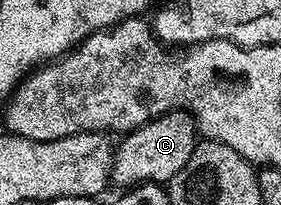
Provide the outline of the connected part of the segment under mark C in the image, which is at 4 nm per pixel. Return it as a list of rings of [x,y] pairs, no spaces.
[[[172,109],[169,113],[147,121],[142,127],[132,130],[115,146],[112,159],[111,184],[120,187],[135,187],[149,183],[167,183],[186,167],[194,147],[198,144],[196,124],[186,109]]]

